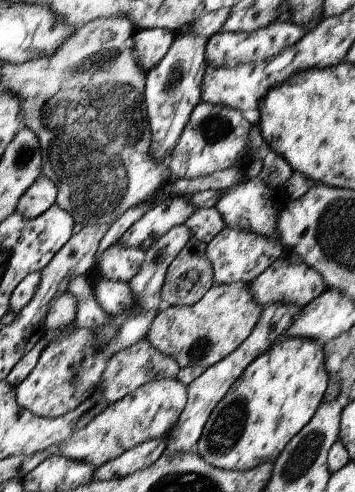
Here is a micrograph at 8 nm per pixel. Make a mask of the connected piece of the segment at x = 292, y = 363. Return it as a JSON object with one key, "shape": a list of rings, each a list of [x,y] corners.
{"shape":[[[295,337],[275,342],[251,362],[210,412],[195,444],[201,458],[228,471],[273,463],[324,400],[330,378],[325,371],[327,350],[323,348],[317,341]]]}

